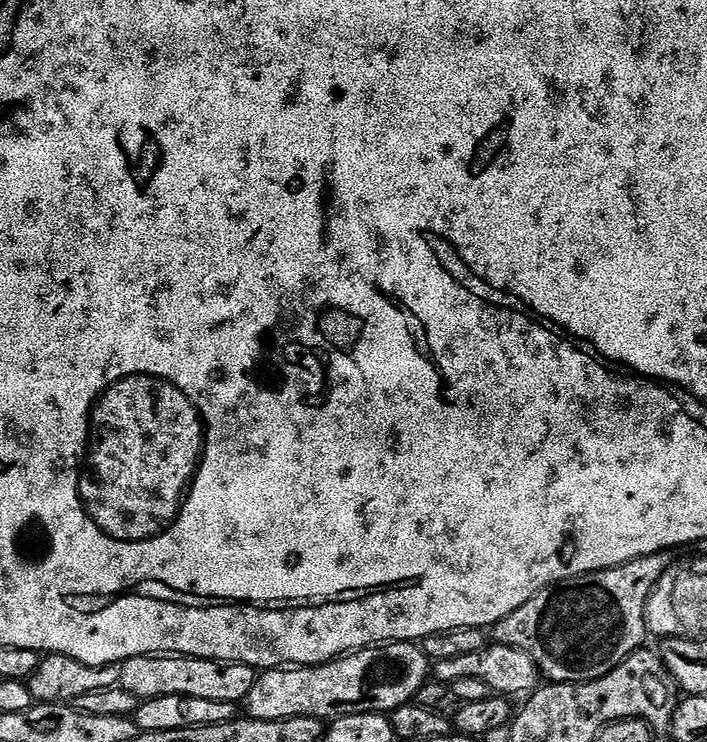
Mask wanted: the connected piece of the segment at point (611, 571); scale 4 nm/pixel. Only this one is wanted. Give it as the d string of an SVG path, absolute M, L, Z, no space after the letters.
M664 554L643 556L637 560L631 560L625 564L619 564L616 568L607 568L606 570L598 570L597 572L587 572L581 576L574 576L571 580L561 580L557 583L550 584L548 587L543 588L538 594L534 594L534 598L530 598L522 606L518 606L518 610L506 614L506 618L502 618L497 624L491 625L491 639L495 641L495 643L514 646L518 650L530 654L530 658L534 658L534 662L540 667L541 677L547 678L551 683L585 684L591 680L602 678L606 674L610 674L610 670L614 670L622 662L626 662L626 658L630 658L630 654L639 652L645 647L644 639L649 639L650 636L648 623L646 622L646 606L648 605L650 594L658 582L658 578L662 578L662 574L669 566L670 560L669 557L666 557L667 555Z

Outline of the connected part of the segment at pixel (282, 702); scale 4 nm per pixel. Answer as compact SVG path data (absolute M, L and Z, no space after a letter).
M397 640L379 646L362 648L359 652L349 652L348 655L341 656L335 660L330 660L326 664L314 664L311 666L285 666L282 668L269 668L261 671L254 682L254 690L250 690L250 694L246 701L246 707L248 707L247 715L253 720L285 720L286 718L294 718L295 716L313 716L316 720L328 722L333 718L353 716L354 714L362 714L363 712L383 712L385 714L391 714L395 708L400 708L404 704L413 703L418 694L418 690L422 690L422 686L429 683L429 680L430 661L428 655L425 654L423 647L416 642Z

